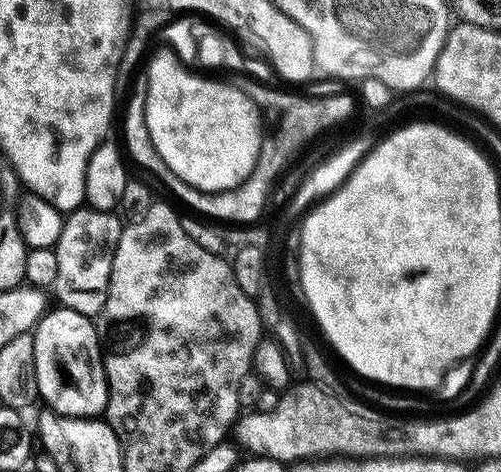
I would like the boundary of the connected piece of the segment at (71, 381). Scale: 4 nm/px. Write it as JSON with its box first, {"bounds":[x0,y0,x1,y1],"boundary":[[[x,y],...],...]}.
{"bounds":[31,305,109,419],"boundary":[[[57,305],[46,310],[45,315],[37,322],[31,334],[35,341],[35,377],[40,402],[48,410],[58,411],[61,415],[76,419],[92,419],[100,416],[107,405],[109,386],[105,380],[105,360],[101,353],[101,339],[97,336],[96,322],[75,309]]]}

